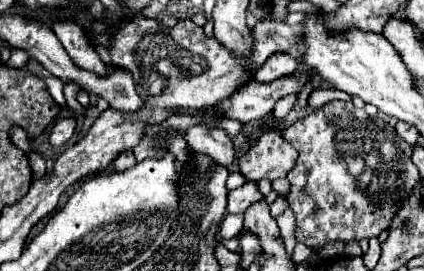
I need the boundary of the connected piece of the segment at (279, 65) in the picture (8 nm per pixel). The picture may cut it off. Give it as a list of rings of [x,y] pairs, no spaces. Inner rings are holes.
[[[275,52],[265,60],[265,64],[255,72],[257,82],[273,82],[281,76],[289,76],[299,68],[299,62],[291,56],[285,56],[285,52]]]

